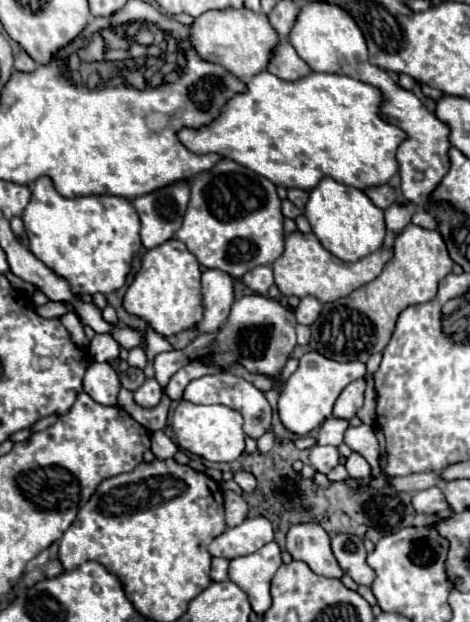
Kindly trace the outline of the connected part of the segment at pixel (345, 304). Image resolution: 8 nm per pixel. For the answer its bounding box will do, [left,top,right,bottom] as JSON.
[308,224,454,362]

